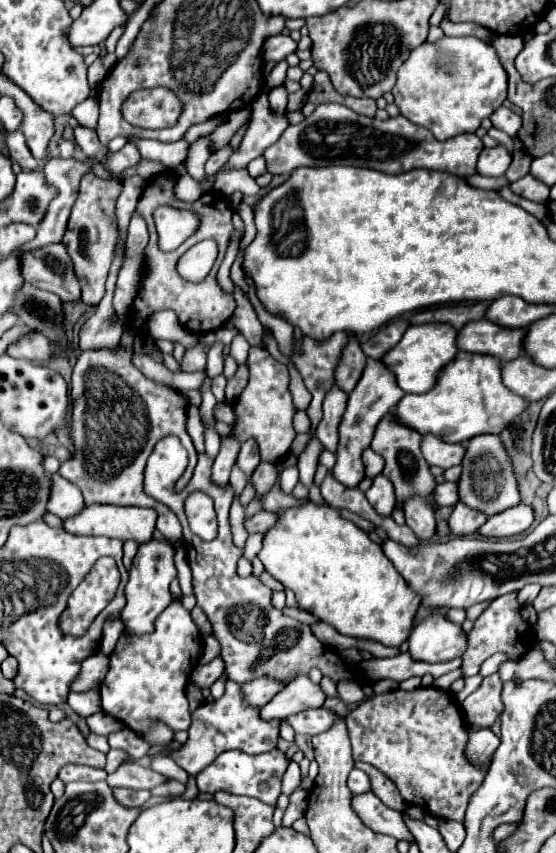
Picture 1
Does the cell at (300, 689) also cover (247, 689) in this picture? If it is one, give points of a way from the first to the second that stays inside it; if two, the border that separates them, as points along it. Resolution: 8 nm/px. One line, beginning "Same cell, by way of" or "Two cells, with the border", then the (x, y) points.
Two cells, with the border (258, 707), (261, 707), (263, 704), (269, 702), (269, 700), (273, 698), (275, 694), (277, 694), (277, 692), (280, 692), (286, 686), (286, 683)

